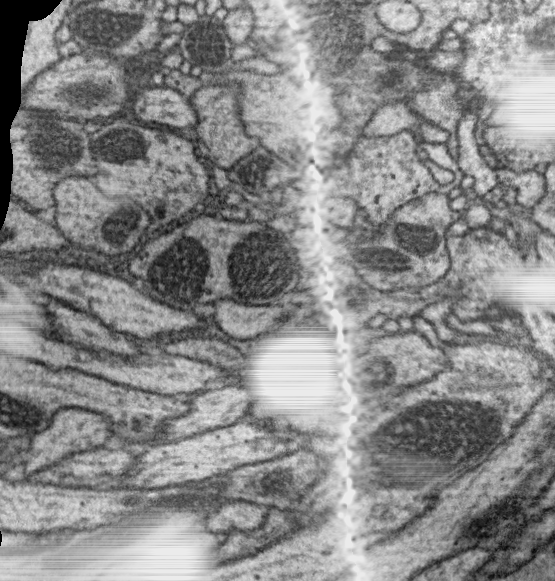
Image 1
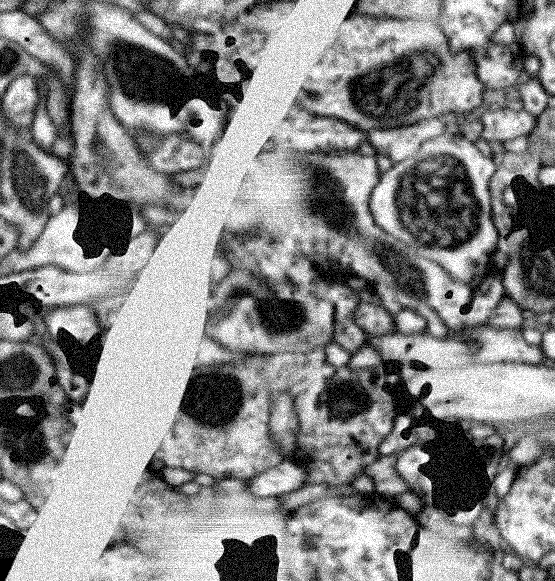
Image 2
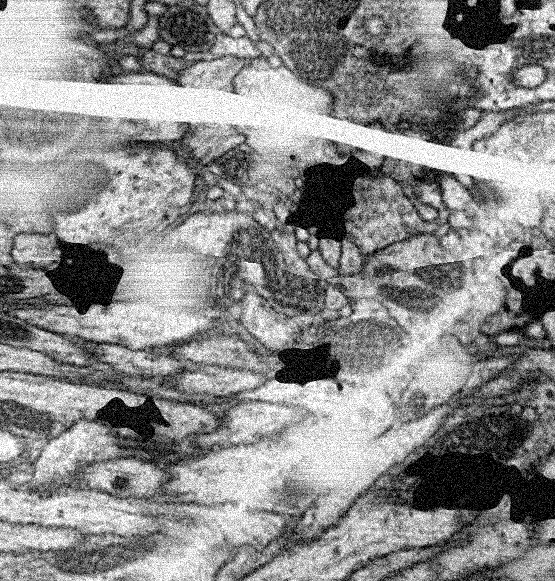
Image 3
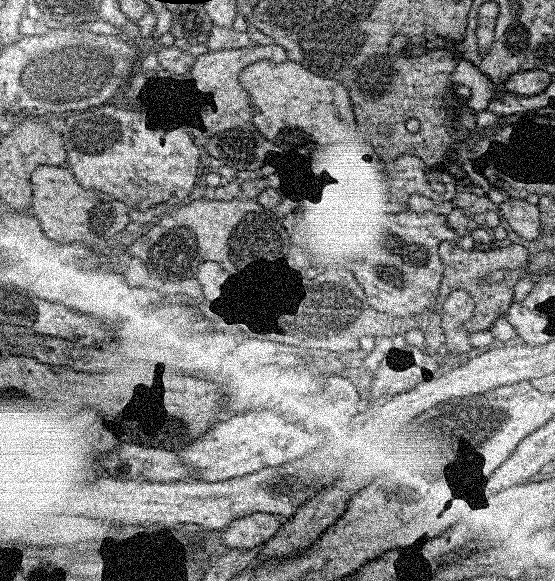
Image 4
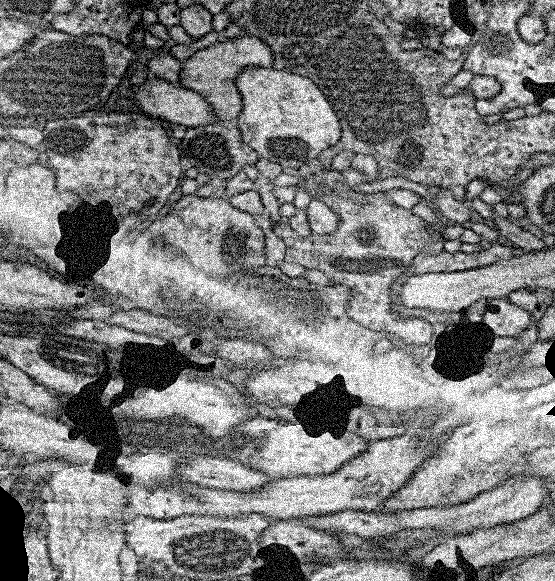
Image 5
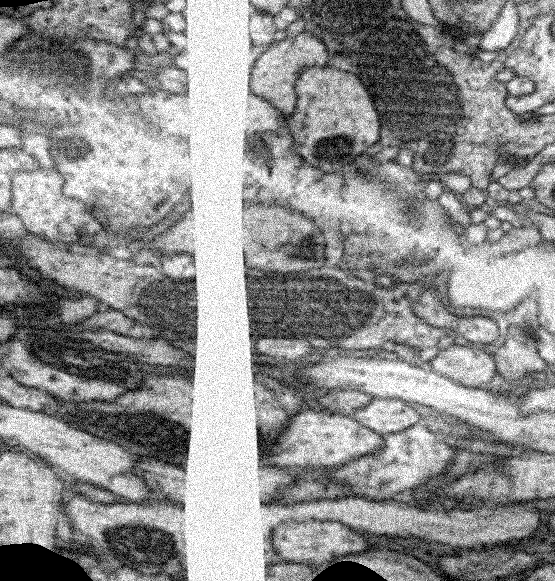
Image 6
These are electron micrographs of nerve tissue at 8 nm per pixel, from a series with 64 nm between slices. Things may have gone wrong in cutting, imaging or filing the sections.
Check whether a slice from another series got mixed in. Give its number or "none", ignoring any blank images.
2

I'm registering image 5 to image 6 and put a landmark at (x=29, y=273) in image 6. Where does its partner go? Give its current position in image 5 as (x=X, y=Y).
(x=47, y=272)

